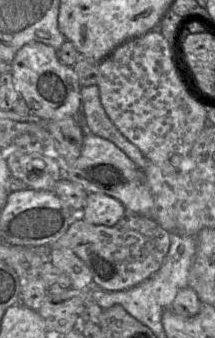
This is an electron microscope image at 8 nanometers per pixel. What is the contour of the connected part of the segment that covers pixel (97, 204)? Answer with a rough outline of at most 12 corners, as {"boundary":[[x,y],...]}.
{"boundary":[[88,193],[79,217],[111,227],[126,209],[119,200]]}

